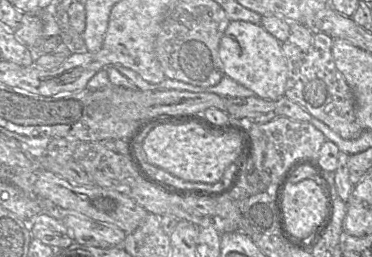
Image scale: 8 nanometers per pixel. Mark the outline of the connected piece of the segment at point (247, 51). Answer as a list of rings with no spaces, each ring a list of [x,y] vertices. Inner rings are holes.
[[[231,21],[219,45],[224,75],[252,90],[256,97],[276,101],[284,96],[287,64],[281,42],[260,24]]]

